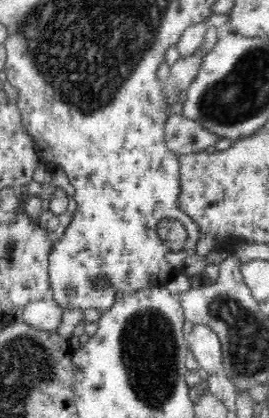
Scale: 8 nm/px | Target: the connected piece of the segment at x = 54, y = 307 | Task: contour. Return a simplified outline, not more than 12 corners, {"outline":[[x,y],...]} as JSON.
{"outline":[[48,297],[29,302],[20,320],[55,331],[63,309]]}

